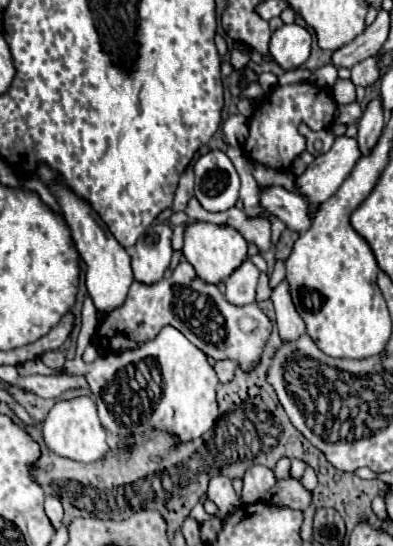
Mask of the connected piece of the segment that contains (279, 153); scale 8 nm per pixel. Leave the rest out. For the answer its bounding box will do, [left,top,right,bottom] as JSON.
[244,82,336,170]

